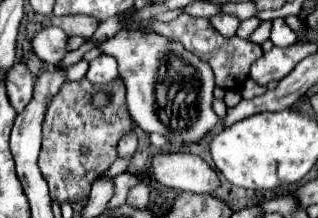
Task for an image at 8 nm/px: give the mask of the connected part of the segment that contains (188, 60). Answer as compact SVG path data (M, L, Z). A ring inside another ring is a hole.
M123 28L117 36L99 44L99 48L119 62L119 78L127 88L127 108L133 122L147 134L159 132L171 144L199 142L219 122L211 108L215 78L199 56L185 50L183 44L167 42L155 32Z

